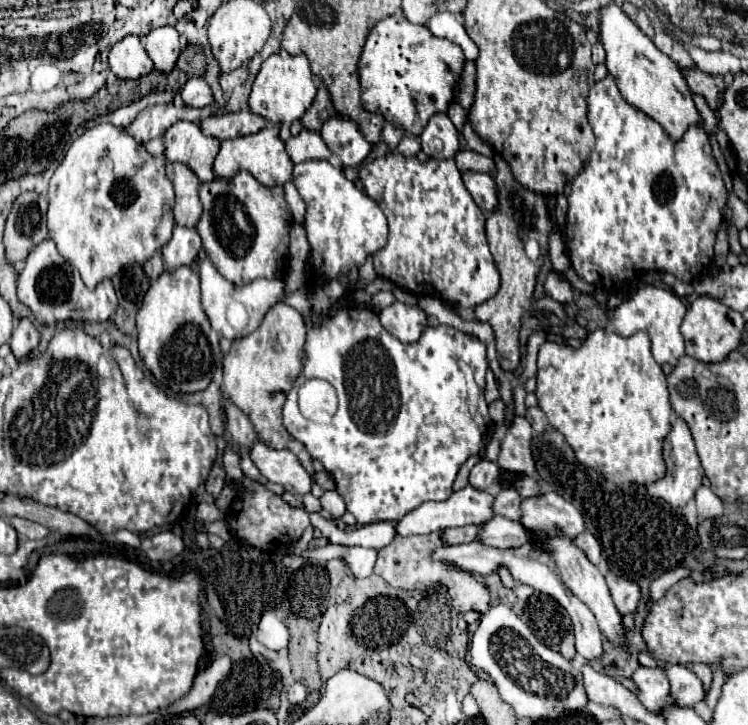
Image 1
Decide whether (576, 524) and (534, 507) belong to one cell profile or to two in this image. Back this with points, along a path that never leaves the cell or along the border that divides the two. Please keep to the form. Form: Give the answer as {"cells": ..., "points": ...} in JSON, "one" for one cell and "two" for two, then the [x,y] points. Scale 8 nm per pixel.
{"cells":"one","points":[[558,516]]}

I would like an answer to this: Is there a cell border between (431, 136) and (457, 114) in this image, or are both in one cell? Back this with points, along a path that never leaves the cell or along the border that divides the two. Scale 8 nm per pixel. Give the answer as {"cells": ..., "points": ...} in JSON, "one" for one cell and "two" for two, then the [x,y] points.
{"cells":"two","points":[[446,112],[450,120],[456,127],[456,129],[458,130],[460,136],[460,150]]}

